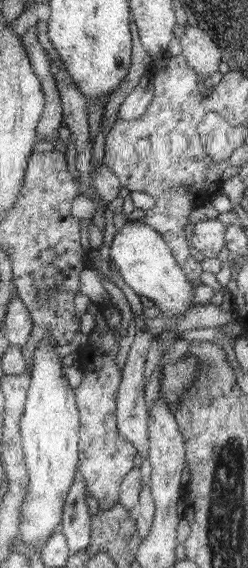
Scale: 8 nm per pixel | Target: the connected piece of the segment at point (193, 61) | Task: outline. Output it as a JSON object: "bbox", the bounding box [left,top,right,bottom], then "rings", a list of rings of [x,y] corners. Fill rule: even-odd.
{"bbox":[179,24,222,80],"rings":[[[189,24],[179,39],[184,50],[183,58],[197,71],[198,77],[204,80],[208,75],[218,72],[222,54],[206,32]]]}

